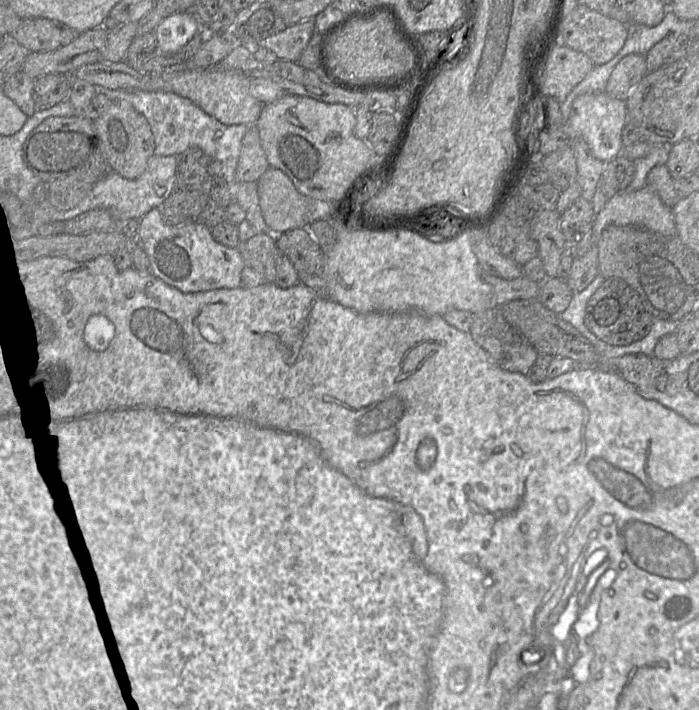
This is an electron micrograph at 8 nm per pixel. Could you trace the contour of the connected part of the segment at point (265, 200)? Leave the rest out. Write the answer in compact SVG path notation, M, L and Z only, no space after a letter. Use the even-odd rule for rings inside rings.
M269 167L258 182L258 196L262 214L272 234L283 234L295 228L329 218L335 201L323 201L302 195L290 178L280 169Z

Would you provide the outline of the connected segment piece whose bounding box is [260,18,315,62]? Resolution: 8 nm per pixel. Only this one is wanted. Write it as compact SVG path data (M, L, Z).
M315 18L286 27L264 41L260 47L272 50L278 59L298 62L315 32Z

